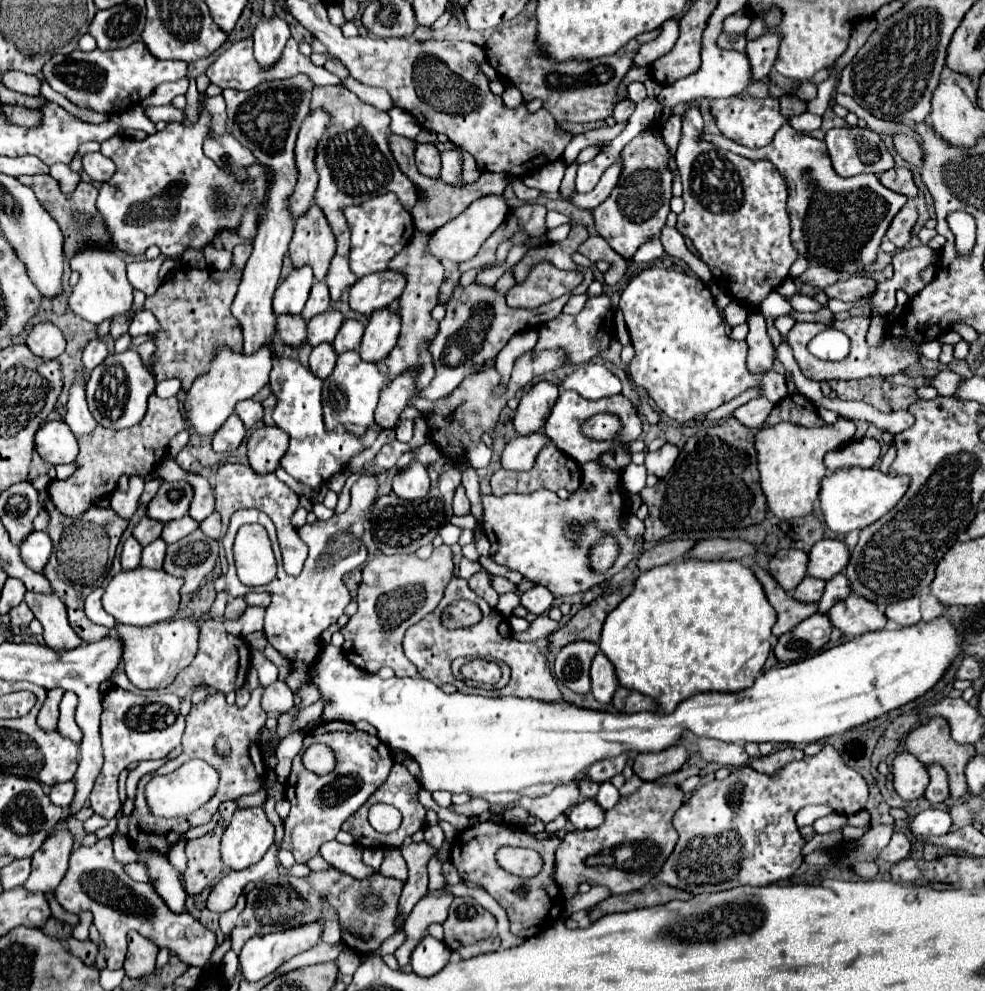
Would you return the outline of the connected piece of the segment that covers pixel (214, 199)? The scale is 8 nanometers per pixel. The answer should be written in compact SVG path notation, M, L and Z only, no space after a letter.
M201 114L195 126L185 128L179 122L167 124L161 132L147 136L145 140L133 140L127 136L113 136L101 142L101 152L111 158L117 166L117 172L101 186L97 198L99 216L105 220L117 250L125 254L143 254L149 246L157 244L167 258L177 258L187 248L203 248L211 244L219 230L231 230L239 226L239 216L243 216L243 208L247 204L255 204L257 224L263 218L263 200L267 200L267 184L271 184L271 174L263 170L263 164L251 164L247 168L247 182L235 180L231 172L219 168L211 158L203 154L203 140L209 134L211 118L209 114Z

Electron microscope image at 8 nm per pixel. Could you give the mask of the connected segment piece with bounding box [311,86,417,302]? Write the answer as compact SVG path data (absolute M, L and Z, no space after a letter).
M315 86L311 96L311 112L317 108L323 108L325 112L329 112L331 124L323 132L315 150L315 168L319 174L319 184L317 184L313 202L323 210L337 240L337 252L331 260L331 266L325 278L331 300L337 302L341 292L357 282L357 278L349 270L349 228L343 216L343 208L349 204L361 204L385 192L395 192L403 208L411 210L417 202L417 194L415 194L415 186L399 170L387 146L389 116L385 112L377 110L371 104L361 102L353 92L349 92L343 86Z

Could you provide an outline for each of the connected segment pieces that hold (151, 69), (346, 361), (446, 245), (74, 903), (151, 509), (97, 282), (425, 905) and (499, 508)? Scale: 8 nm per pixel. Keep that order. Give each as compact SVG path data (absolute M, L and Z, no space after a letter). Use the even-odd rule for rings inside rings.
M143 42L129 44L119 50L93 50L81 52L73 50L71 54L53 54L49 62L43 66L43 76L51 84L53 90L69 98L79 108L95 110L101 114L117 114L127 110L133 104L141 104L161 82L181 80L187 74L185 62L157 60L147 52Z
M357 352L341 354L337 358L337 366L333 374L323 382L325 428L333 430L337 424L359 424L371 428L375 424L373 412L383 386L385 386L385 376L377 370L377 364L363 362Z
M487 194L479 200L475 200L471 206L467 206L467 210L461 212L457 218L443 224L435 232L431 232L429 242L427 242L427 252L431 256L435 256L437 260L451 260L457 264L471 260L477 254L477 250L481 248L481 244L499 228L499 224L503 224L507 212L509 212L509 208L507 208L503 196Z
M99 840L95 846L91 848L79 848L71 852L71 860L69 860L69 870L65 874L65 878L61 880L61 886L57 886L55 890L55 900L61 904L61 908L69 914L81 914L83 910L89 910L93 914L93 924L97 926L105 946L107 946L107 968L109 970L119 970L123 968L123 960L125 960L125 952L127 952L127 932L129 930L137 930L141 936L153 940L159 948L167 946L173 954L177 954L185 964L189 966L199 966L203 968L215 946L215 934L211 930L207 930L199 920L195 920L193 916L183 916L183 914L175 914L167 908L167 904L155 894L151 884L139 884L133 882L125 872L123 866L113 858L113 848L111 848L111 840Z
M163 482L159 492L147 504L147 518L169 522L187 514L193 488L187 482Z
M89 246L79 252L79 256L71 258L71 268L81 274L79 284L73 288L69 296L69 306L75 314L85 318L91 324L99 324L103 320L115 318L131 310L133 304L133 288L125 274L125 256L123 252L105 250L101 246Z
M437 856L431 858L429 862L429 894L423 896L413 912L409 914L409 918L405 920L405 942L403 946L395 952L395 958L399 962L399 966L407 966L411 952L415 950L415 946L419 944L419 940L423 940L427 928L431 924L443 924L443 920L447 920L447 910L451 906L453 896L449 892L443 890L445 888L445 880L441 874L441 862L437 860Z
M595 460L583 464L581 468L581 488L575 490L569 500L561 500L551 490L537 490L533 494L507 494L501 498L493 494L481 494L483 528L485 534L489 532L487 538L491 542L491 558L497 564L505 564L511 570L517 570L523 576L539 582L553 594L587 592L625 568L629 560L641 554L643 546L643 542L627 538L619 526L619 520L625 512L625 494L619 486L619 474L601 468ZM587 486L593 486L593 490L587 492ZM573 520L585 525L578 540L571 540L571 536L567 536L569 532L565 530L565 526L569 526ZM605 534L615 536L619 544L619 556L607 572L593 572L587 562L588 554L592 545Z

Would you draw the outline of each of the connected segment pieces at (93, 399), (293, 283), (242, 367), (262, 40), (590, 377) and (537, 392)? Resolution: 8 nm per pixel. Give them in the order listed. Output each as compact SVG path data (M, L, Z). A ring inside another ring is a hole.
M135 350L123 354L109 354L87 380L87 402L93 418L105 428L131 428L139 424L147 410L147 398L155 390L155 376L143 366Z
M309 266L293 270L275 290L273 312L291 314L291 316L301 314L303 306L309 298L309 290L311 290L313 282L315 282L315 278L313 278L313 270Z
M221 348L211 364L211 370L199 376L193 382L191 390L187 392L185 414L191 424L189 426L191 432L199 436L213 436L223 426L223 422L233 414L237 402L253 398L269 382L271 368L273 368L273 362L271 362L271 352L267 348L261 348L251 356Z
M273 16L271 20L263 18L259 22L259 26L255 28L253 40L255 40L255 60L261 64L263 70L273 68L277 64L289 38L291 38L291 32L285 20Z
M581 364L563 380L561 386L565 390L575 390L587 400L599 400L621 392L619 378L603 364Z
M537 382L529 392L525 392L513 416L517 434L529 436L531 432L541 432L557 396L559 388L551 382Z

